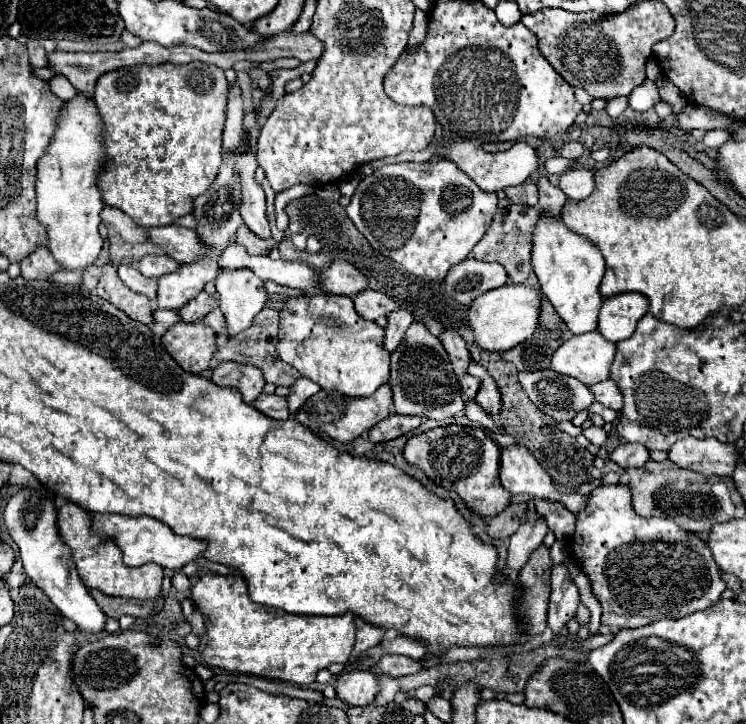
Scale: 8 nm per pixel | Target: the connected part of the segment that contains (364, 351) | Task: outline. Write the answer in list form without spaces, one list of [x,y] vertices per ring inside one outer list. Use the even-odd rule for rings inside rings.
[[[314,294],[314,296],[300,296],[288,298],[280,308],[280,332],[276,352],[278,356],[294,366],[304,378],[320,384],[324,390],[336,390],[346,396],[370,396],[376,392],[390,376],[390,354],[382,346],[384,330],[370,320],[364,320],[356,314],[354,302],[350,296],[336,296],[336,294]]]

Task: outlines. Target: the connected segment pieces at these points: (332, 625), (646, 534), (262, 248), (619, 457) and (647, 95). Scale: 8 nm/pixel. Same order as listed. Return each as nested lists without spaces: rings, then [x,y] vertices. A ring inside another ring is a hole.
[[[206,574],[190,590],[206,624],[206,648],[202,662],[226,672],[266,676],[274,680],[310,686],[316,674],[332,662],[348,662],[354,646],[354,616],[290,616],[276,608],[254,604],[240,574]]]
[[[602,484],[590,492],[584,510],[576,514],[570,548],[602,604],[602,624],[618,630],[706,610],[726,590],[708,544],[672,520],[638,516],[626,484]]]
[[[244,224],[236,232],[236,242],[242,244],[250,254],[268,254],[272,250],[272,238],[254,236]]]
[[[620,444],[610,458],[620,466],[620,468],[640,468],[642,464],[646,464],[650,460],[650,452],[648,448],[642,448],[642,444]]]
[[[644,80],[642,86],[638,86],[630,96],[628,96],[628,104],[632,110],[636,112],[646,112],[650,108],[654,108],[654,104],[660,100],[658,96],[658,86],[652,80]]]

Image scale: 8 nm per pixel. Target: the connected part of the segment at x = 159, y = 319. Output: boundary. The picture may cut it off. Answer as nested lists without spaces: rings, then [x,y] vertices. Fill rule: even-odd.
[[[154,310],[152,332],[162,338],[162,336],[166,334],[166,330],[168,330],[172,324],[176,324],[176,322],[180,322],[180,316],[178,316],[176,310]]]

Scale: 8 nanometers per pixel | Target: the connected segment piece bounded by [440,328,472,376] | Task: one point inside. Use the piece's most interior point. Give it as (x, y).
(456, 347)

